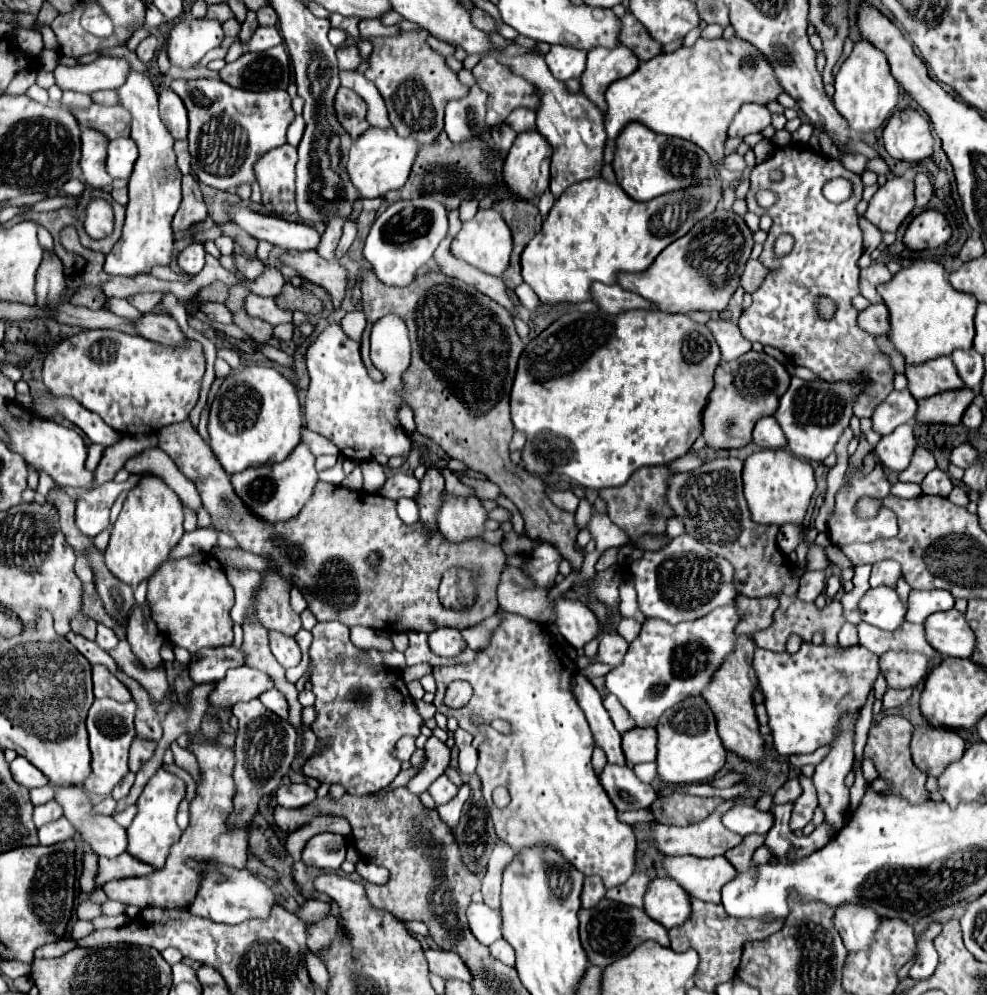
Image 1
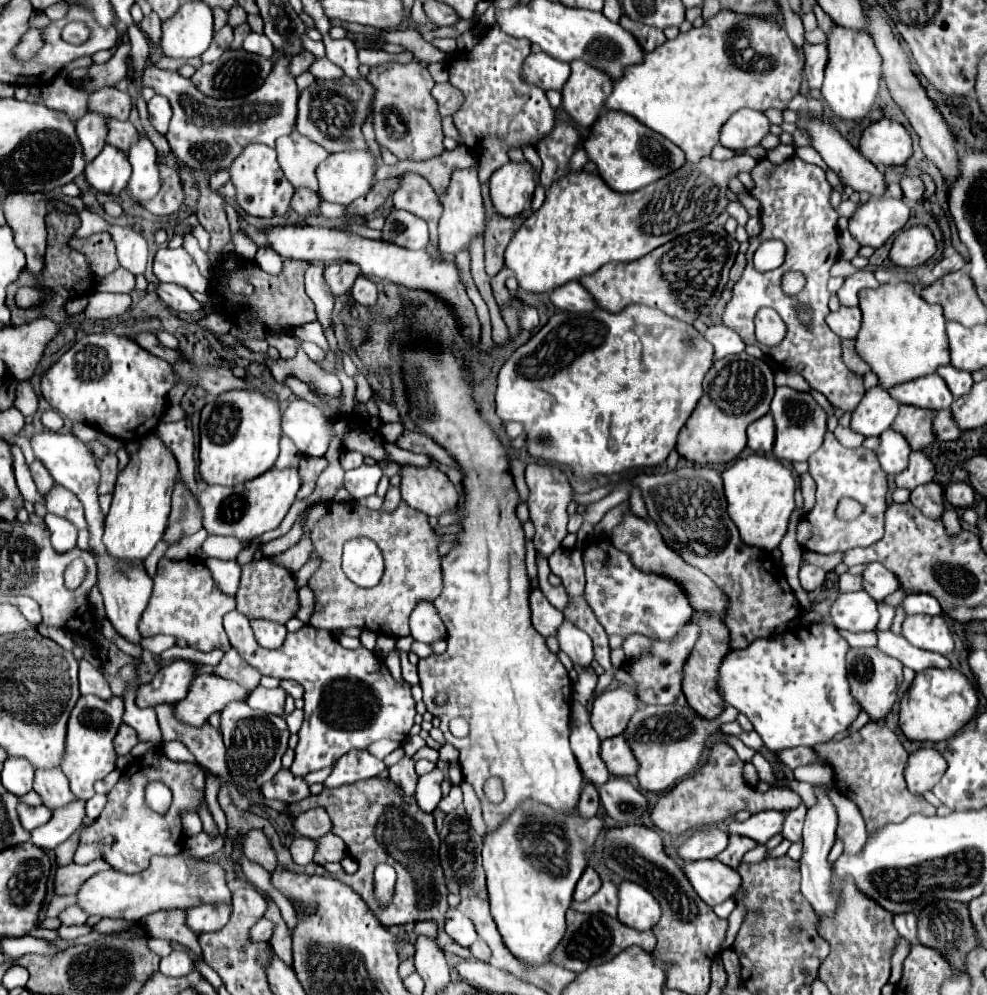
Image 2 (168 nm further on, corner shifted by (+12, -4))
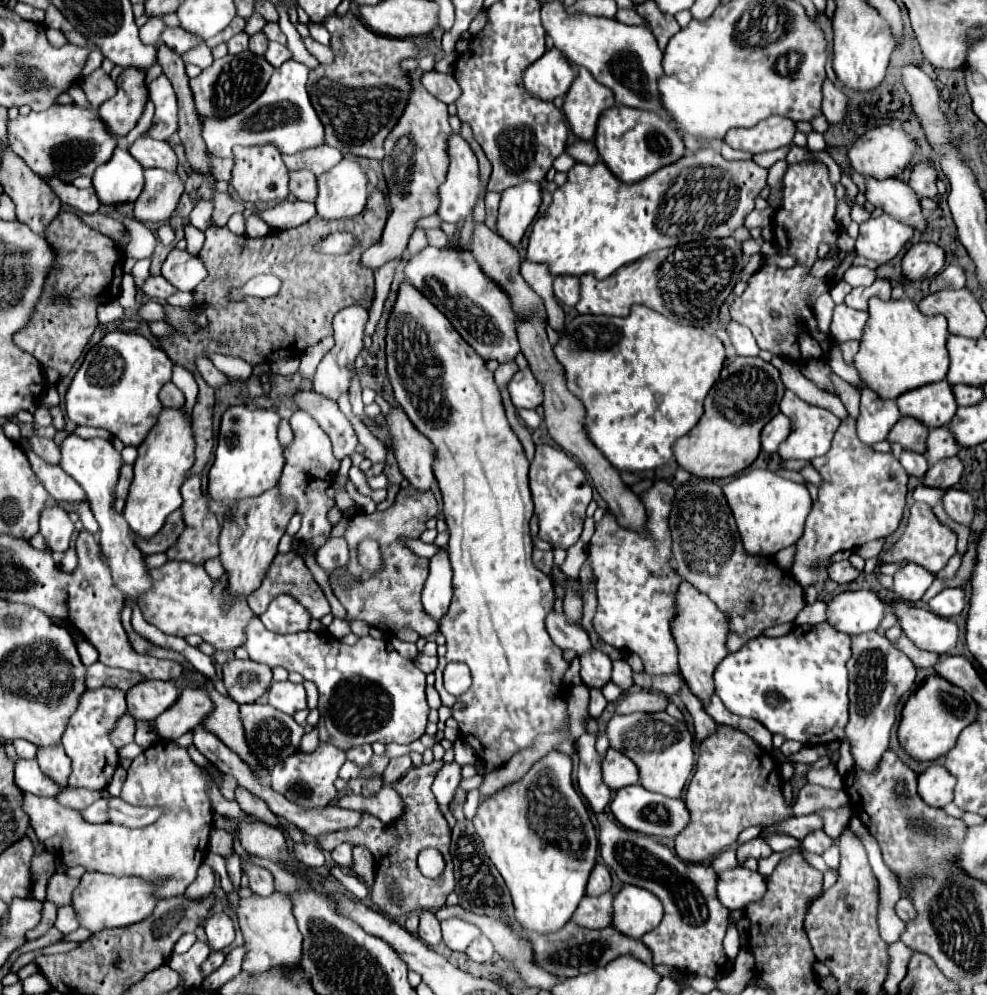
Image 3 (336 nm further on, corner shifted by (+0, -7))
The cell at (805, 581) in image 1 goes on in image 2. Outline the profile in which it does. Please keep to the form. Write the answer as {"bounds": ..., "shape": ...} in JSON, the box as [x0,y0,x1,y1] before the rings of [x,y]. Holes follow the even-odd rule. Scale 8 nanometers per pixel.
{"bounds":[800,565,826,591],"shape":[[[802,565],[800,567],[800,583],[804,591],[814,591],[816,587],[820,587],[826,579],[826,571],[814,565]]]}

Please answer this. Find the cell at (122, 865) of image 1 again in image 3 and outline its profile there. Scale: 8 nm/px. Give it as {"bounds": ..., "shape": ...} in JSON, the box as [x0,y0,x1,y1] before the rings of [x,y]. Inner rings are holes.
{"bounds":[46,874,78,906],"shape":[[[54,874],[50,878],[46,898],[56,906],[70,906],[70,894],[72,894],[74,886],[78,886],[78,880],[68,878],[66,874]]]}

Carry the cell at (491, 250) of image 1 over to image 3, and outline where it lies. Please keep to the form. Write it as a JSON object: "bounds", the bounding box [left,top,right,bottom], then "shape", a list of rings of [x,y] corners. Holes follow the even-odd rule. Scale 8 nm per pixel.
{"bounds":[438,132,480,224],"shape":[[[456,132],[448,136],[448,172],[446,182],[440,186],[440,210],[438,216],[444,222],[456,224],[460,218],[468,218],[480,192],[478,160],[470,144]]]}

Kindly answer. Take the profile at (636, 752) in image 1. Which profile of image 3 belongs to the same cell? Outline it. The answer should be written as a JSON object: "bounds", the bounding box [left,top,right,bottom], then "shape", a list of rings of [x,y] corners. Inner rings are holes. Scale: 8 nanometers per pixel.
{"bounds":[602,750,638,790],"shape":[[[608,750],[602,760],[602,780],[610,790],[620,790],[624,786],[632,786],[638,782],[638,768],[630,758],[618,754],[616,750]]]}

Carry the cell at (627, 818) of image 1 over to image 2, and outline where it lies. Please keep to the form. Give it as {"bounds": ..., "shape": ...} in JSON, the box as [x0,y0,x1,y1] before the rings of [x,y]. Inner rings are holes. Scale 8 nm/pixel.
{"bounds":[482,803,604,967],"shape":[[[526,803],[498,831],[486,835],[482,857],[490,911],[502,943],[524,965],[540,967],[552,963],[552,953],[566,933],[564,915],[572,903],[576,881],[588,865],[582,853],[604,829],[602,817],[592,821],[584,821],[578,815],[562,819],[548,807]]]}

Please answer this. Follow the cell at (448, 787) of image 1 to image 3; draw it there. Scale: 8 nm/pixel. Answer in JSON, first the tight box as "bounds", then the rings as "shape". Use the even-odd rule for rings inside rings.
{"bounds":[432,762,462,806],"shape":[[[450,762],[450,764],[444,764],[436,778],[434,778],[434,784],[432,784],[432,792],[438,800],[440,806],[448,806],[456,794],[456,788],[460,784],[462,776],[460,776],[460,766],[456,762]]]}

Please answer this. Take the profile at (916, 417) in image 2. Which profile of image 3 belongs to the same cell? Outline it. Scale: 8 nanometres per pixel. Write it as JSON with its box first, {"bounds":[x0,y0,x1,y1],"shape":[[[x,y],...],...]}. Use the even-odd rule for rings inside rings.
{"bounds":[888,416,928,454],"shape":[[[902,416],[894,424],[894,428],[890,430],[888,442],[892,442],[892,444],[896,442],[904,450],[910,450],[910,452],[916,452],[916,454],[924,454],[926,452],[926,434],[928,434],[928,428],[924,424],[920,424],[914,418]]]}

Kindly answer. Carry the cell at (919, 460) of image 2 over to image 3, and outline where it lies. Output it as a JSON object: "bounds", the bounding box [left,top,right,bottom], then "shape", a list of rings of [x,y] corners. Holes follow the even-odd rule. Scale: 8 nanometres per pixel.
{"bounds":[922,456,964,490],"shape":[[[952,456],[952,458],[946,458],[946,460],[930,466],[922,482],[926,486],[936,486],[936,488],[948,490],[960,482],[962,474],[964,474],[964,464],[960,462],[958,456]]]}

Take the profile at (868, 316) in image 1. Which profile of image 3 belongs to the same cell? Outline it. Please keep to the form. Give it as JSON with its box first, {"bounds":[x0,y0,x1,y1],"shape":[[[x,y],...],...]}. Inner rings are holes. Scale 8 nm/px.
{"bounds":[830,304,868,342],"shape":[[[836,304],[832,312],[832,322],[830,322],[830,336],[836,342],[860,340],[866,320],[868,320],[868,312],[852,310],[846,304]]]}

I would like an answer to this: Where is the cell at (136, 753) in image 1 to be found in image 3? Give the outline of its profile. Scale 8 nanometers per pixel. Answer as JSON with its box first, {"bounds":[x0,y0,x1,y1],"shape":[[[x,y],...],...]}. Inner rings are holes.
{"bounds":[110,714,136,748],"shape":[[[124,714],[118,724],[114,726],[114,730],[110,732],[110,740],[116,748],[122,748],[124,744],[132,742],[134,740],[134,732],[136,732],[136,726],[134,726],[134,718],[130,714]]]}

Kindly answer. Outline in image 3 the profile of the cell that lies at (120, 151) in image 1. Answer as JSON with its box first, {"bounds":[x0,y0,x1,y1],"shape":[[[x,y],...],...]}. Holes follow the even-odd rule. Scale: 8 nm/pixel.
{"bounds":[92,148,144,206],"shape":[[[116,148],[112,158],[96,168],[92,186],[102,206],[134,202],[144,188],[144,168],[128,150]]]}

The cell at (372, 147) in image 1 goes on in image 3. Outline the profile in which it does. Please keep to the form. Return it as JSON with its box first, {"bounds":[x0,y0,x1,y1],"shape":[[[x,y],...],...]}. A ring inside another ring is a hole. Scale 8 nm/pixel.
{"bounds":[316,160,368,220],"shape":[[[342,160],[318,180],[316,212],[324,220],[352,218],[362,212],[368,200],[368,178],[364,170],[352,162]]]}

